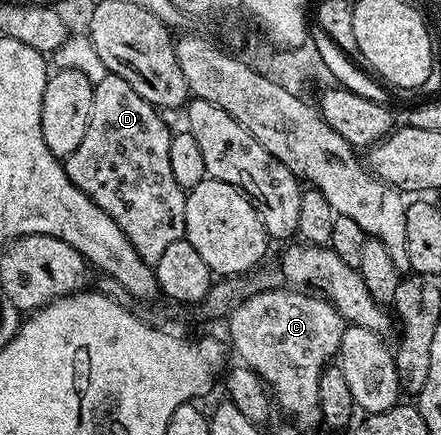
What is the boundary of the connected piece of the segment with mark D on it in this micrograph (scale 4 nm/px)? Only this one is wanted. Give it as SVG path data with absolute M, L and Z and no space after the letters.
M107 74L94 86L92 114L88 118L88 130L84 130L84 142L80 142L80 146L76 146L76 150L72 150L72 154L64 160L71 182L88 194L88 198L92 198L92 202L96 202L96 206L100 206L100 210L104 210L104 214L120 226L120 230L124 230L136 254L151 265L164 255L164 250L168 250L172 242L186 235L187 189L182 188L172 175L172 161L168 159L172 128L162 121L162 116L163 113L140 98L140 94L136 94L124 78Z

